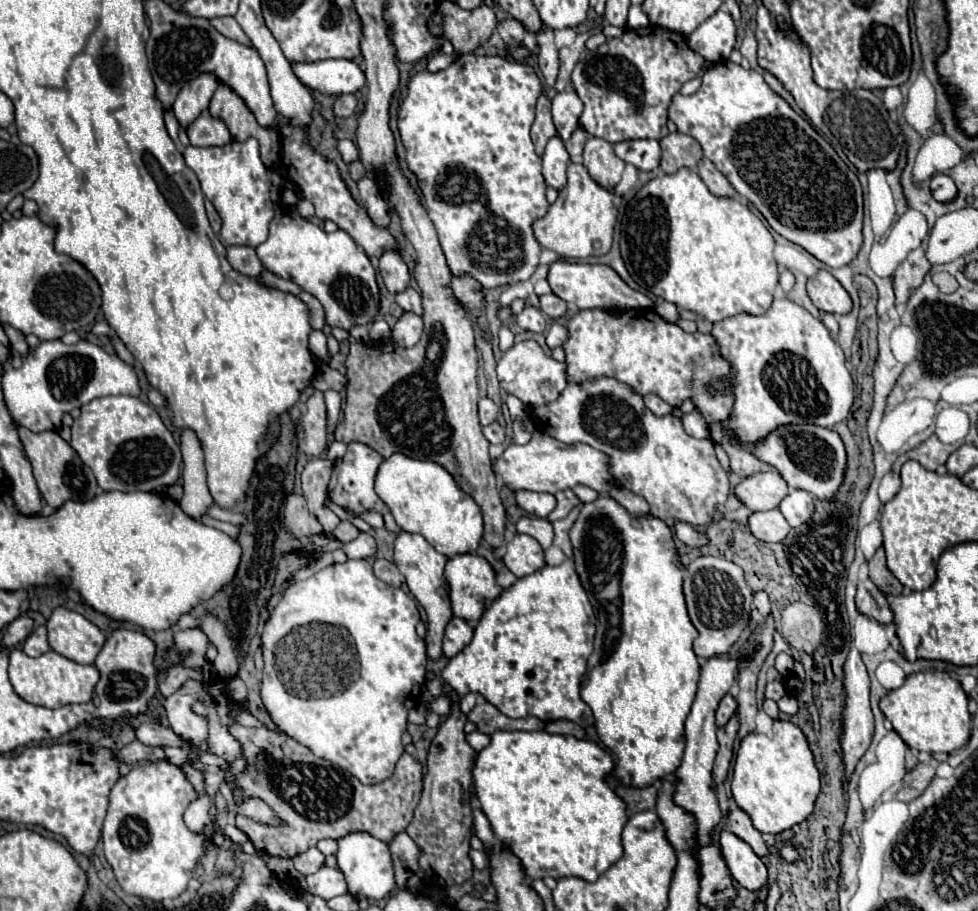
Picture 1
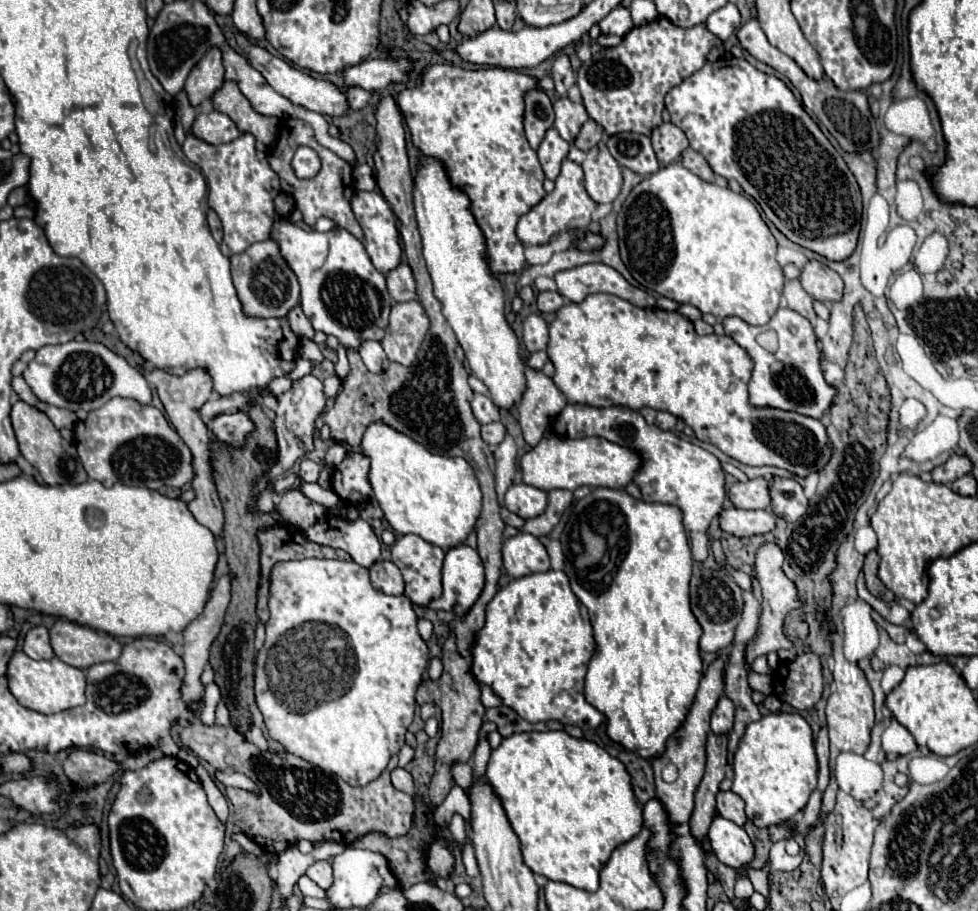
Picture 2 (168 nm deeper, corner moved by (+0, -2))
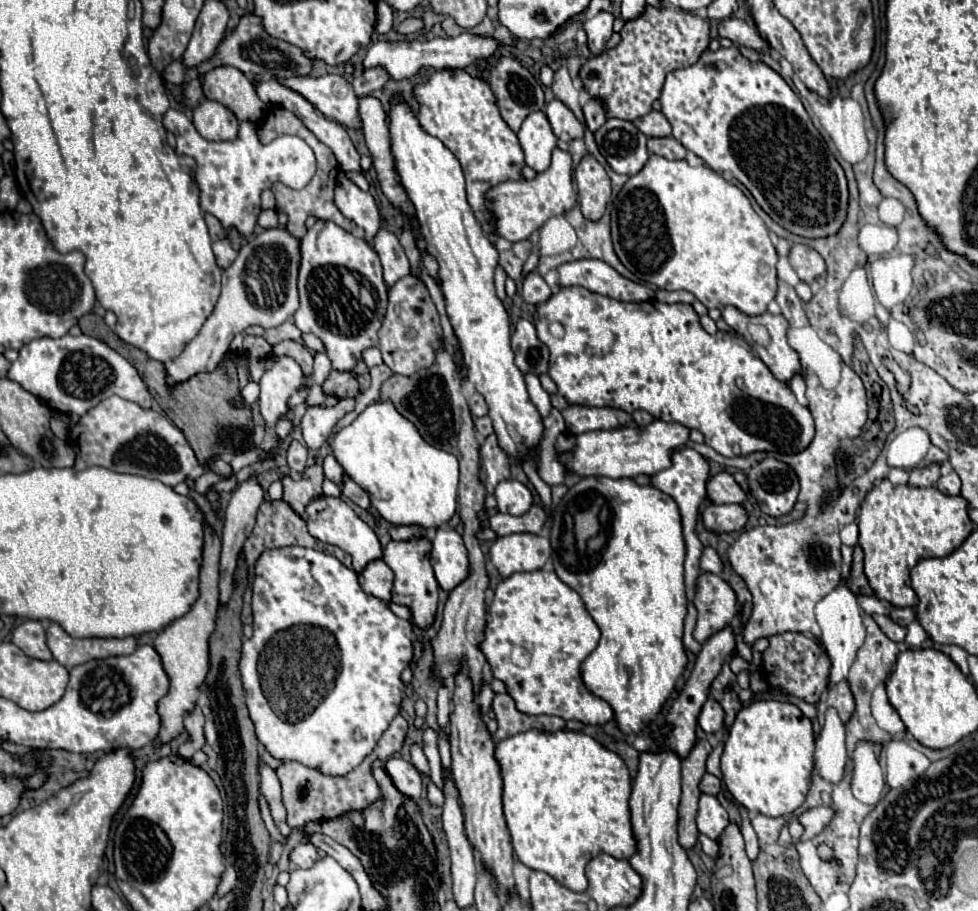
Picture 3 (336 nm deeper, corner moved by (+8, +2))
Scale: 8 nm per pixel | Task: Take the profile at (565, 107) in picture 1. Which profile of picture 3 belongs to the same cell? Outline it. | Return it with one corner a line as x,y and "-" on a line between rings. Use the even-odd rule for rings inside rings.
552,100
546,106
546,116
550,120
550,126
552,126
554,134
560,140
570,142
570,140
576,140
576,138
582,138
584,136
584,128
582,128
580,120
560,100

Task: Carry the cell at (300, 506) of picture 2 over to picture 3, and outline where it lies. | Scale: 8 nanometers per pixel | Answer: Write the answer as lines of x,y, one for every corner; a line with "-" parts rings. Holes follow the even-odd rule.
310,466
300,474
300,480
292,480
290,476
282,476
280,482
284,484
284,498
286,502
302,514
306,504
322,494
322,482
324,482
324,472
322,466

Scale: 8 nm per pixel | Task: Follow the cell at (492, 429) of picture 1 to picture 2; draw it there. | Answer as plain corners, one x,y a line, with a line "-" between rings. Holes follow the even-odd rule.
490,422
486,426
482,426
482,440
490,446
498,446
504,440
506,428
502,426
502,422

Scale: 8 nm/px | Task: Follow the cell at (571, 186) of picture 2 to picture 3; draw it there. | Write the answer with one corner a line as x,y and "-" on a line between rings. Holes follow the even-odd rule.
560,148
552,152
550,168
536,174
536,178
502,182
486,192
486,206
494,218
496,234
510,242
528,238
548,218
568,212
574,204
576,204
576,192
572,188
572,156

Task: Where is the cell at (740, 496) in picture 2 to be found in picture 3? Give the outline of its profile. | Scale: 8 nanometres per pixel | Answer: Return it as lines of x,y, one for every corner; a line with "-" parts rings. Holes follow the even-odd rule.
718,472
706,482
706,494
714,504
742,504
746,494
728,472

